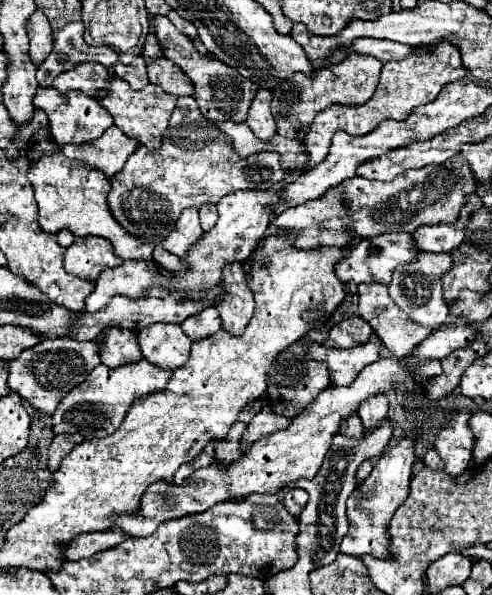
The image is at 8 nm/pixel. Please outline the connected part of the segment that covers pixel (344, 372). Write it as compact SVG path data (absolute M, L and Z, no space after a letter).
M371 336L365 344L349 350L309 344L309 358L327 362L331 382L335 386L347 386L367 364L379 360L379 350L381 350L381 340L377 336Z

